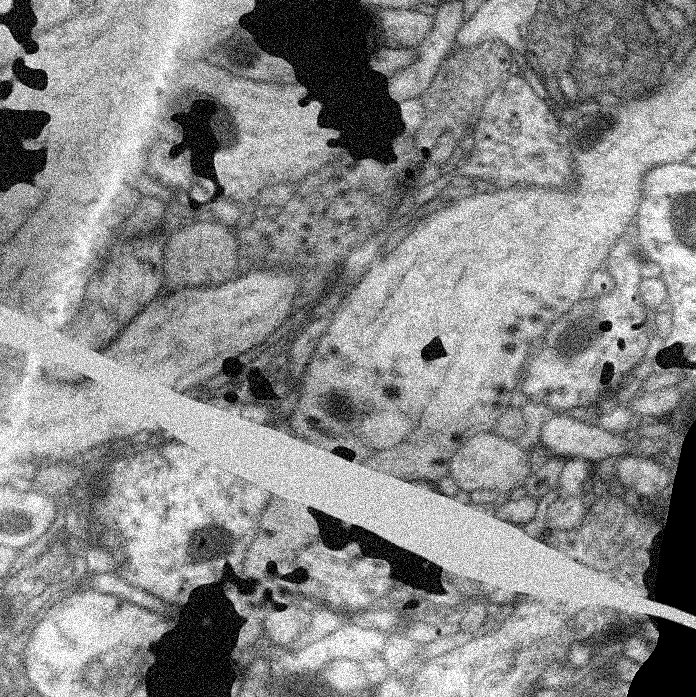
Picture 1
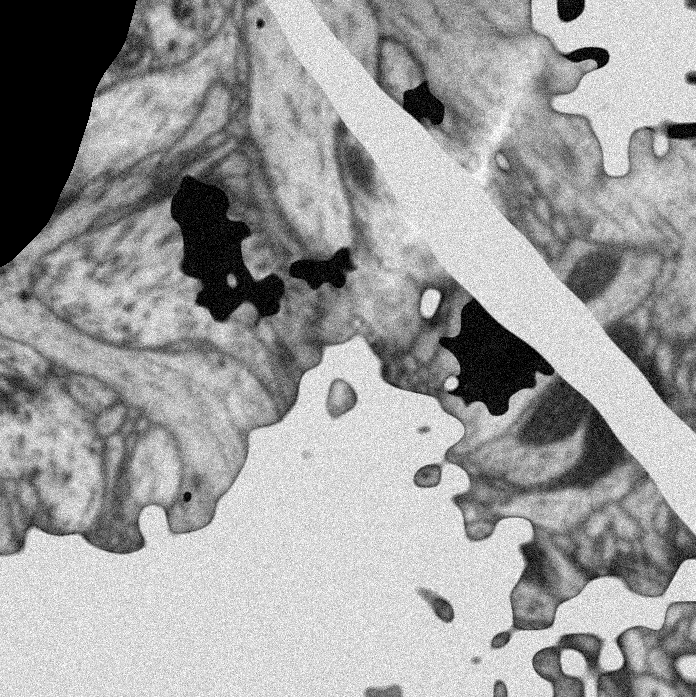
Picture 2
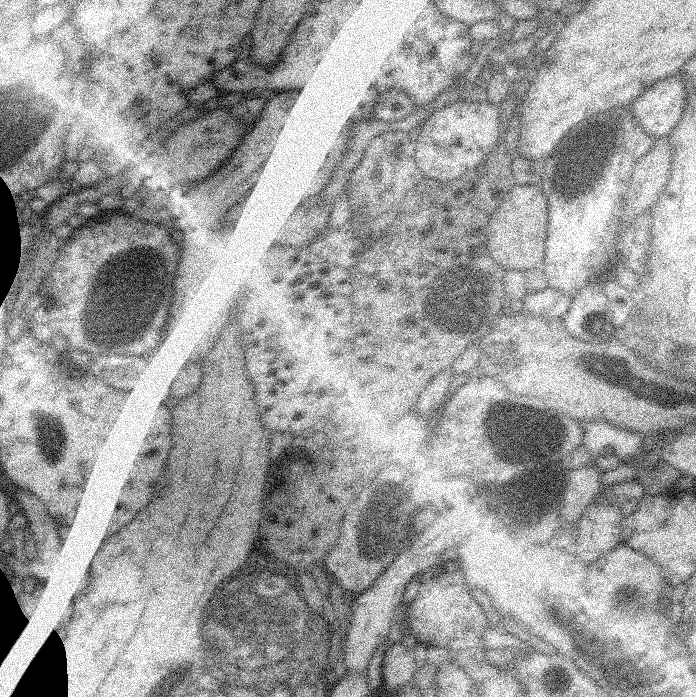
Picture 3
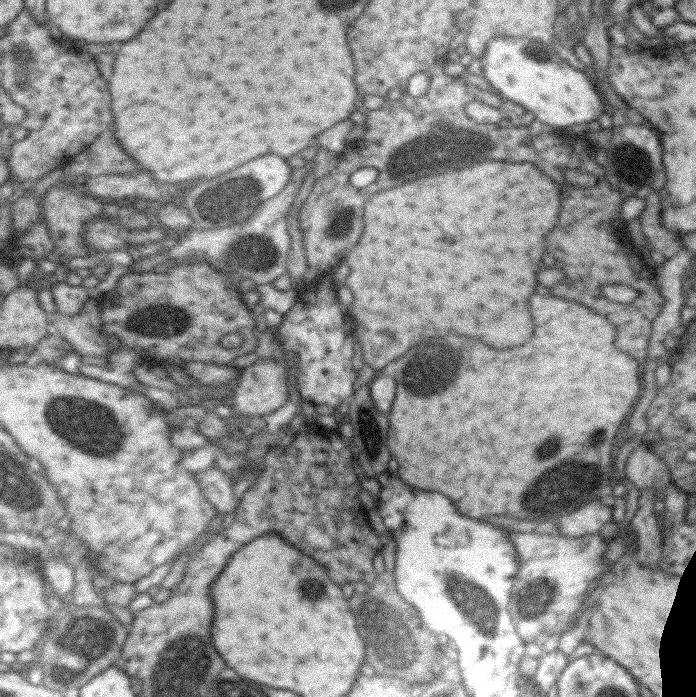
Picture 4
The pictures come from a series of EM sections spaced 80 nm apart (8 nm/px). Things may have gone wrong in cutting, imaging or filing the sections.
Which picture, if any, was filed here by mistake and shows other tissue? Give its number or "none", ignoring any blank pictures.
4

